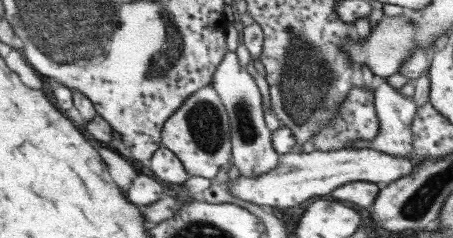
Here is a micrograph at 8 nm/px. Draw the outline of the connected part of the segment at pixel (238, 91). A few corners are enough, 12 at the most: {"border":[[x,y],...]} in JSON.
{"border":[[228,52],[214,88],[229,110],[233,163],[261,177],[281,163],[264,97]]}

